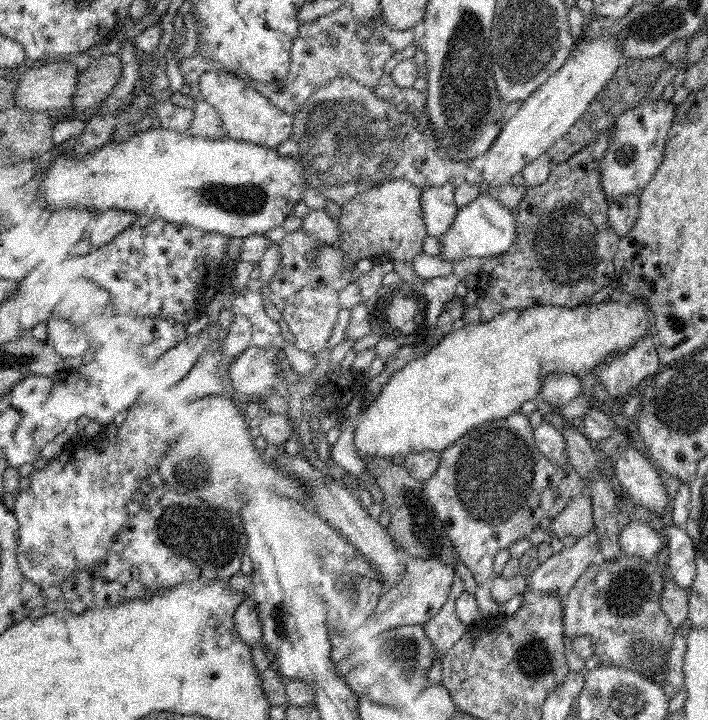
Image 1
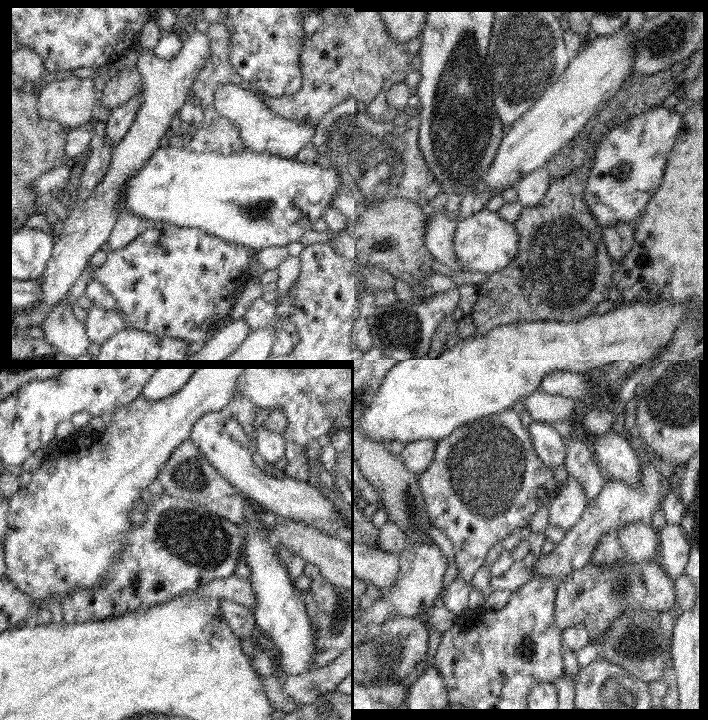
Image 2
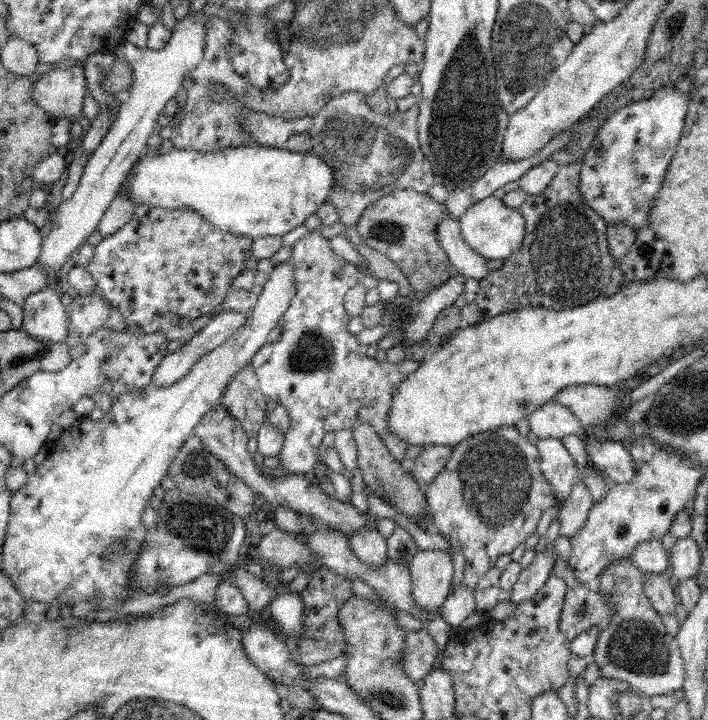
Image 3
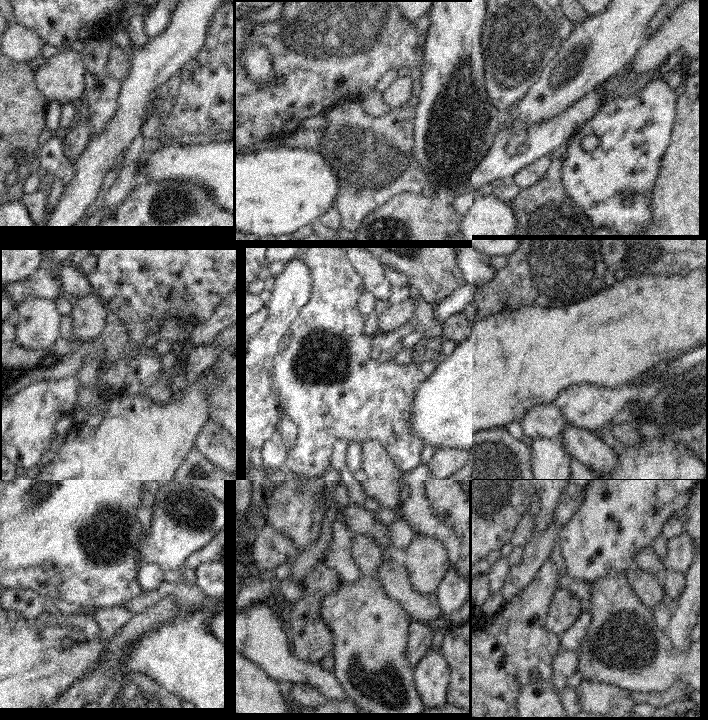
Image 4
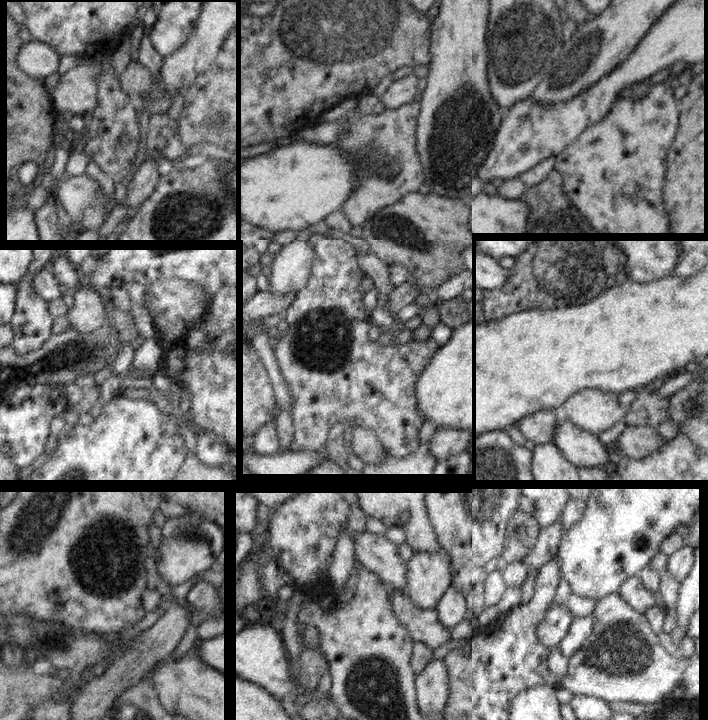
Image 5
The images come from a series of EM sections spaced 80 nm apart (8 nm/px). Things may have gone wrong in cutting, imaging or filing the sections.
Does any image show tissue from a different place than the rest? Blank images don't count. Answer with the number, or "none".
none

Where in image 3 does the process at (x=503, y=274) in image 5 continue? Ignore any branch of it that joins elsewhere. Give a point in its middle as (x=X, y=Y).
(x=469, y=264)

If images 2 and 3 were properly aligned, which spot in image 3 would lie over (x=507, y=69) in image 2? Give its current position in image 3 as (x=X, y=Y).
(x=512, y=57)

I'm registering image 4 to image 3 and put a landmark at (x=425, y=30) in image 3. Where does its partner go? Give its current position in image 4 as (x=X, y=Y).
(x=425, y=32)

